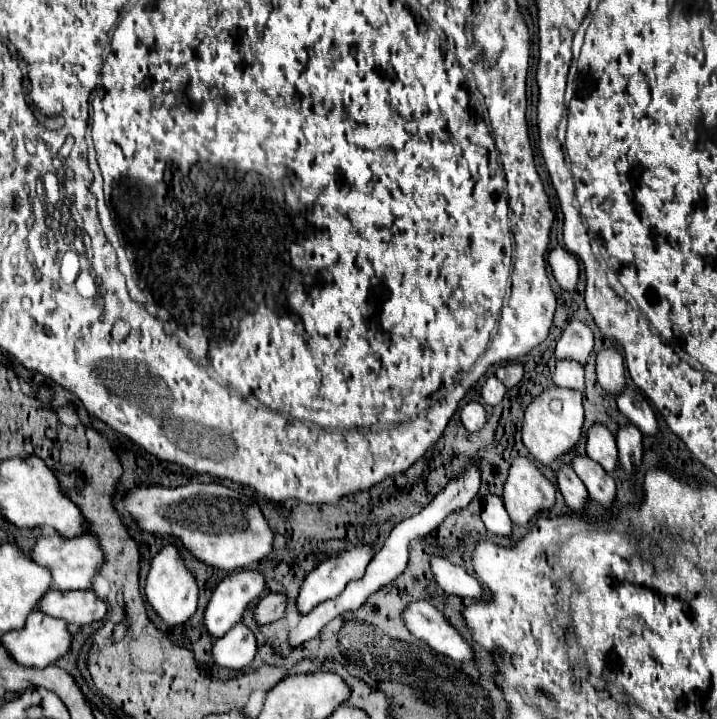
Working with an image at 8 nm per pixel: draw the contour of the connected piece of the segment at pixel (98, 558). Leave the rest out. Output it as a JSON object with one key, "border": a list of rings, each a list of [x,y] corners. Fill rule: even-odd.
{"border":[[[55,533],[51,537],[41,537],[37,541],[37,545],[33,547],[31,557],[35,557],[35,561],[39,561],[41,565],[47,565],[51,569],[51,575],[53,575],[51,587],[59,589],[59,591],[89,589],[93,583],[93,577],[105,563],[105,553],[103,553],[103,549],[99,545],[99,537],[95,537],[95,533],[83,533],[83,535],[71,537],[71,539],[61,537],[59,533]]]}

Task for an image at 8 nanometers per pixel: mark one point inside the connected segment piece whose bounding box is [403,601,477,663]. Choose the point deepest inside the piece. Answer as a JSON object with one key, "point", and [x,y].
{"point":[423,619]}

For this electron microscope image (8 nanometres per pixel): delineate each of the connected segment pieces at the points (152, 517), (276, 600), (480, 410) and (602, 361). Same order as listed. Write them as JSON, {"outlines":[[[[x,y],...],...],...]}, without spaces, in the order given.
{"outlines":[[[[189,483],[183,487],[139,487],[127,497],[123,507],[125,517],[131,517],[139,523],[141,529],[155,533],[159,537],[175,537],[179,539],[197,559],[205,561],[211,567],[235,571],[237,567],[247,567],[273,551],[275,535],[269,527],[267,517],[263,515],[261,507],[257,505],[255,497],[241,495],[221,483]]],[[[267,593],[255,609],[255,619],[257,619],[259,625],[267,625],[271,621],[281,619],[283,613],[285,613],[285,607],[287,607],[287,595]]],[[[471,401],[471,403],[467,403],[463,407],[461,421],[463,421],[463,425],[465,425],[467,431],[471,431],[471,433],[481,431],[485,427],[485,423],[487,423],[487,411],[485,411],[485,407],[481,403]]],[[[615,347],[603,349],[597,355],[597,383],[607,391],[607,395],[617,397],[625,389],[625,365],[623,357]]]]}

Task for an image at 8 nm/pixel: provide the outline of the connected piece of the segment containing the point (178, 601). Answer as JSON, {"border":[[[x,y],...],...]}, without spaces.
{"border":[[[167,541],[161,547],[161,551],[153,557],[151,571],[145,583],[145,597],[149,605],[161,615],[161,619],[169,625],[183,625],[195,613],[199,601],[199,587],[195,581],[195,573],[187,565],[181,549],[173,541]]]}

